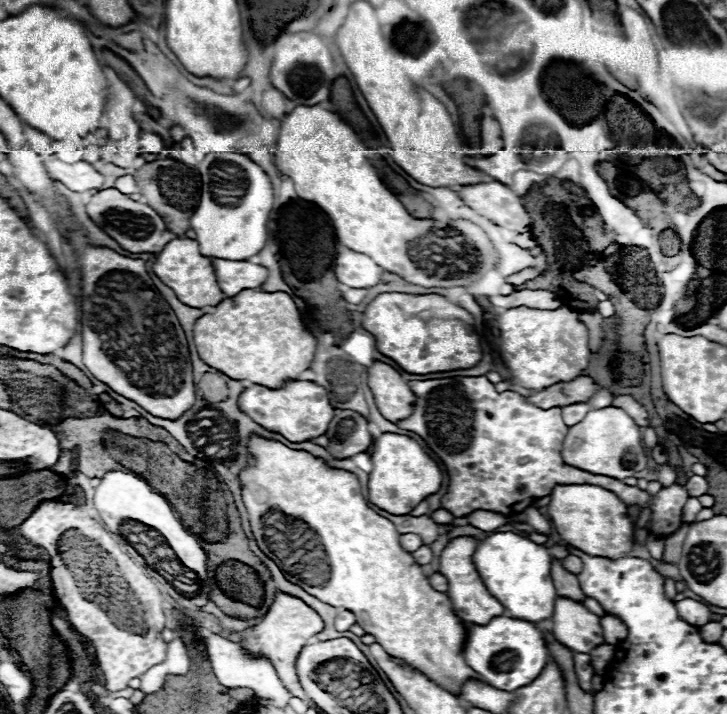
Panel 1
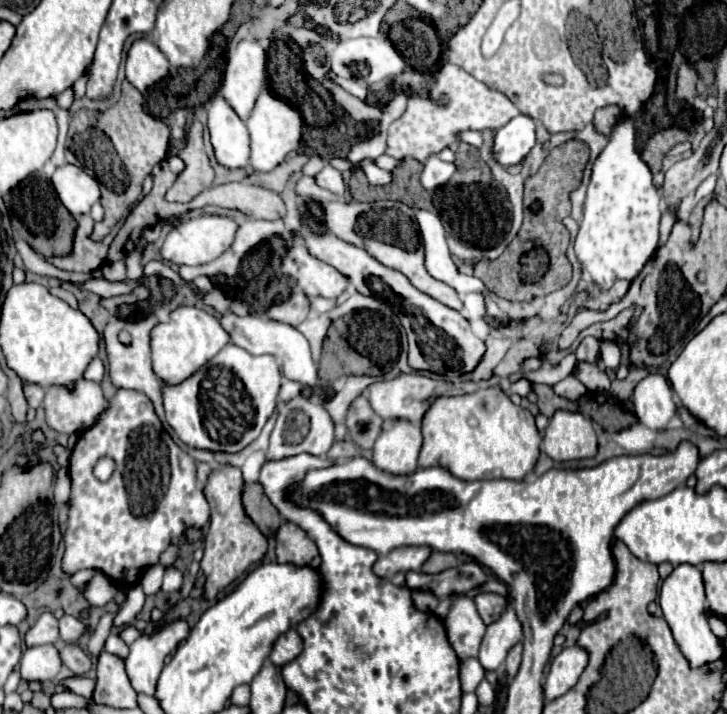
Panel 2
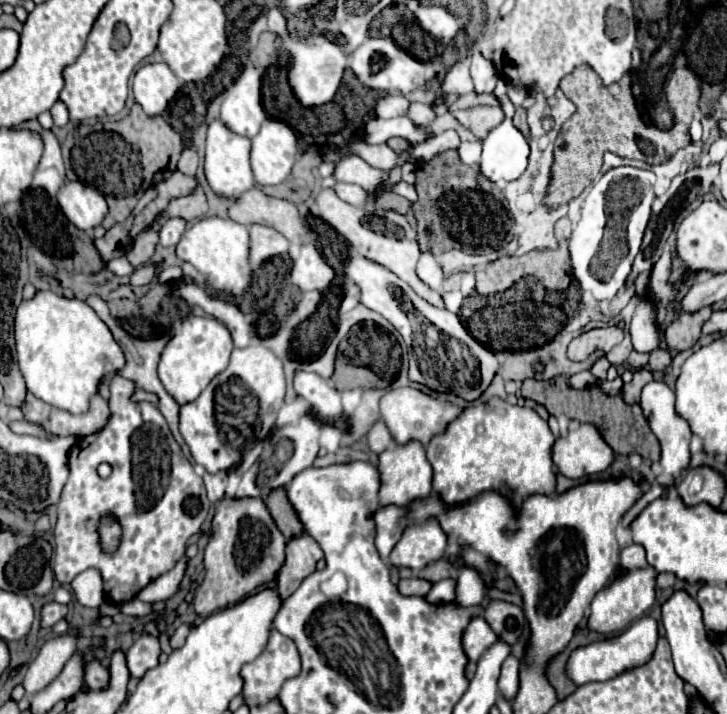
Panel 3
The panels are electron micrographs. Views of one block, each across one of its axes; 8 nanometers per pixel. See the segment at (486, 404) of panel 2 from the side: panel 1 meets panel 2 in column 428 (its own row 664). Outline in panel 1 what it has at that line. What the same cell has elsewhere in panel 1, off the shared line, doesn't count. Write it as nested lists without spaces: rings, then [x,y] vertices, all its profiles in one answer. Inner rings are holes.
[[[252,436],[252,440],[248,442],[248,450],[254,454],[254,464],[240,474],[240,480],[242,480],[242,500],[246,504],[246,510],[248,510],[248,516],[250,516],[250,526],[252,526],[252,532],[256,536],[256,542],[260,546],[260,550],[272,558],[280,570],[286,574],[286,578],[292,578],[294,584],[302,586],[308,594],[316,596],[318,600],[326,602],[326,604],[332,604],[336,608],[348,608],[350,612],[354,612],[356,616],[356,624],[362,626],[366,630],[366,634],[372,634],[376,638],[376,642],[394,658],[400,658],[404,660],[406,664],[410,664],[414,670],[426,674],[432,682],[436,682],[438,686],[442,686],[444,690],[448,690],[450,694],[460,694],[462,690],[462,684],[470,678],[476,678],[480,680],[480,676],[468,668],[468,664],[464,662],[464,656],[462,656],[462,648],[464,648],[464,640],[466,640],[466,626],[464,622],[454,614],[452,610],[452,602],[450,598],[444,594],[444,592],[436,592],[430,582],[428,582],[428,576],[424,574],[422,566],[414,562],[412,554],[406,552],[402,546],[400,546],[400,534],[396,532],[396,526],[376,514],[368,502],[364,500],[362,492],[360,492],[360,484],[358,484],[358,478],[352,474],[352,472],[344,472],[344,470],[334,470],[330,466],[326,466],[320,458],[314,458],[312,454],[308,454],[306,450],[292,450],[288,446],[284,446],[282,442],[276,442],[276,440],[264,440],[264,438],[258,438],[258,436]]]

